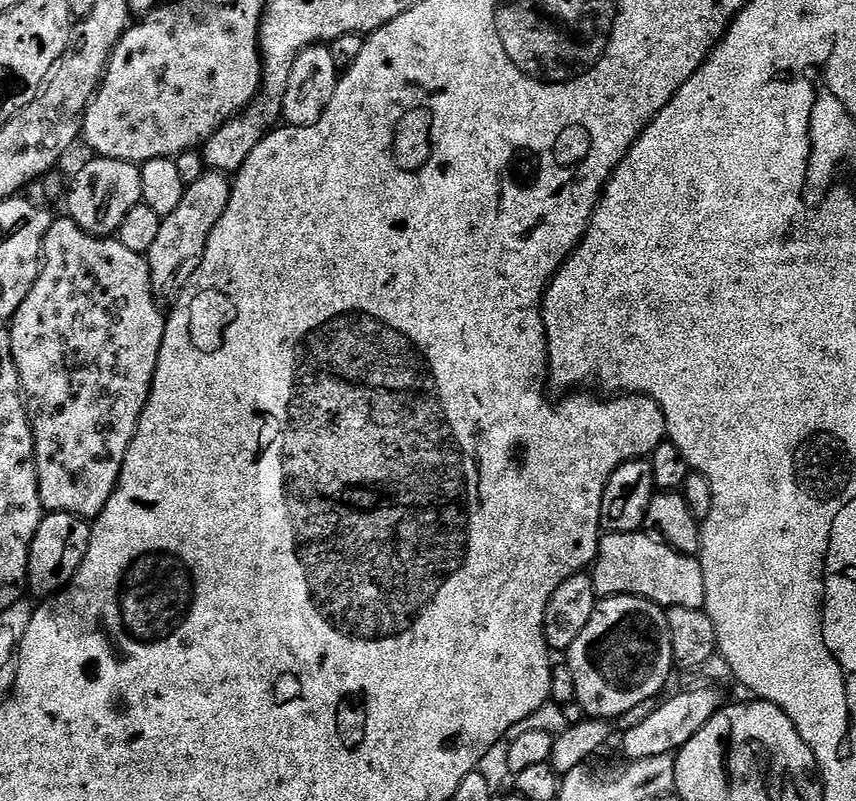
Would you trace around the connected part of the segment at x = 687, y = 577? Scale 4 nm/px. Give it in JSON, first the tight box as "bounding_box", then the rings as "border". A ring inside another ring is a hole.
{"bounding_box":[590,531,706,610],"border":[[[647,531],[610,532],[600,537],[596,562],[590,569],[597,597],[640,596],[667,610],[704,608],[706,578],[696,556],[675,552]]]}

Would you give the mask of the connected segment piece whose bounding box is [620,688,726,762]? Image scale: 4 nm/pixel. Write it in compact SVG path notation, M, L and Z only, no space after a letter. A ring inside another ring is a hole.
M692 688L689 692L680 692L677 696L670 697L661 708L654 709L649 716L642 717L633 728L625 730L624 741L620 744L625 761L658 758L658 754L679 752L725 704L724 692L720 688Z

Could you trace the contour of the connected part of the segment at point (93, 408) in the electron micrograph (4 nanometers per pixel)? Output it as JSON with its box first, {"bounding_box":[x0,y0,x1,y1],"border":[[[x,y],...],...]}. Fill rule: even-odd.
{"bounding_box":[10,218,166,518],"border":[[[60,218],[53,219],[50,230],[46,234],[46,238],[44,239],[44,254],[42,257],[42,263],[40,265],[40,273],[34,282],[34,286],[30,290],[30,294],[26,294],[26,298],[22,302],[22,306],[18,306],[16,315],[13,316],[10,321],[10,342],[12,343],[12,357],[14,358],[16,369],[20,375],[20,390],[24,394],[24,403],[28,405],[28,420],[32,424],[32,437],[36,443],[36,473],[38,474],[38,486],[40,487],[40,500],[48,512],[69,512],[75,516],[96,518],[99,517],[100,511],[102,511],[106,506],[106,502],[110,502],[110,494],[114,494],[116,483],[120,477],[120,471],[126,462],[126,454],[130,450],[130,442],[134,438],[134,434],[140,425],[142,410],[146,406],[148,395],[152,393],[154,374],[156,373],[158,358],[160,357],[160,351],[162,350],[162,342],[164,341],[164,326],[166,323],[166,316],[163,311],[160,313],[160,308],[162,308],[161,301],[157,300],[155,294],[152,293],[152,271],[148,265],[147,256],[139,256],[138,254],[134,254],[134,250],[129,250],[128,247],[122,246],[122,242],[119,240],[119,238],[92,236],[89,234],[89,232],[84,232],[80,227],[78,227],[71,218],[63,219],[64,220],[60,220]]]}

